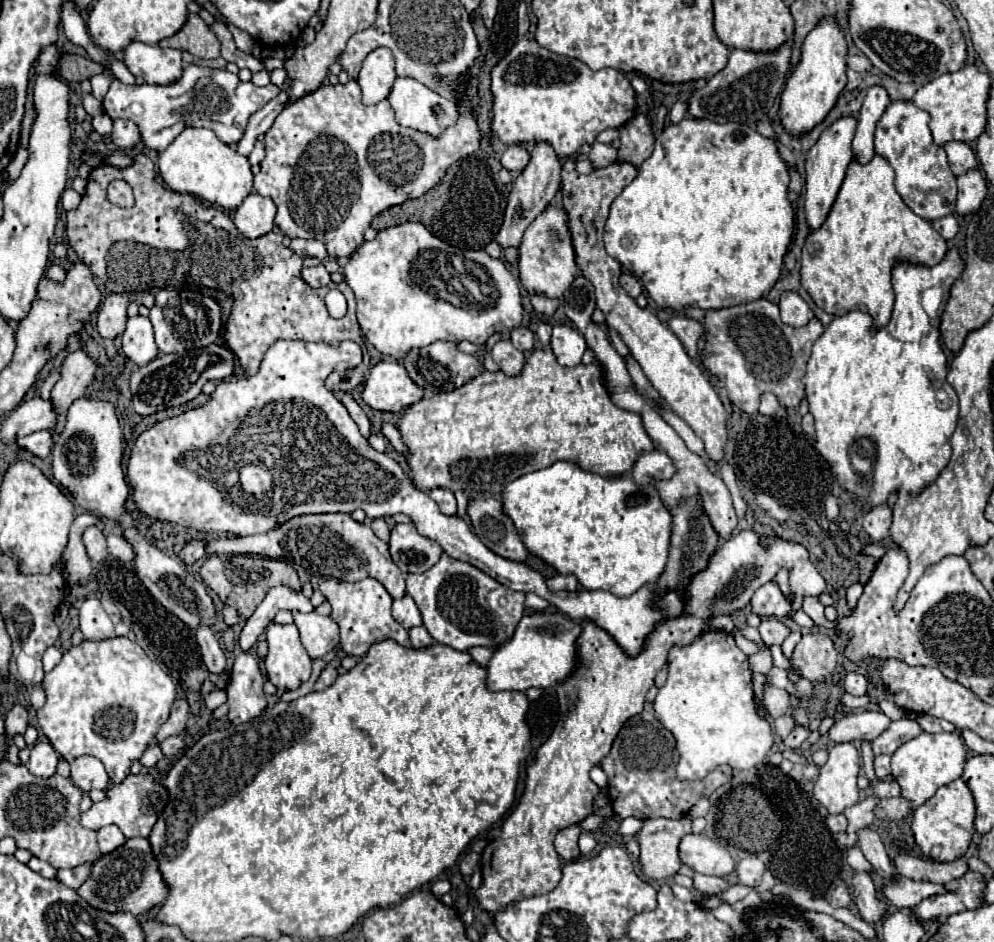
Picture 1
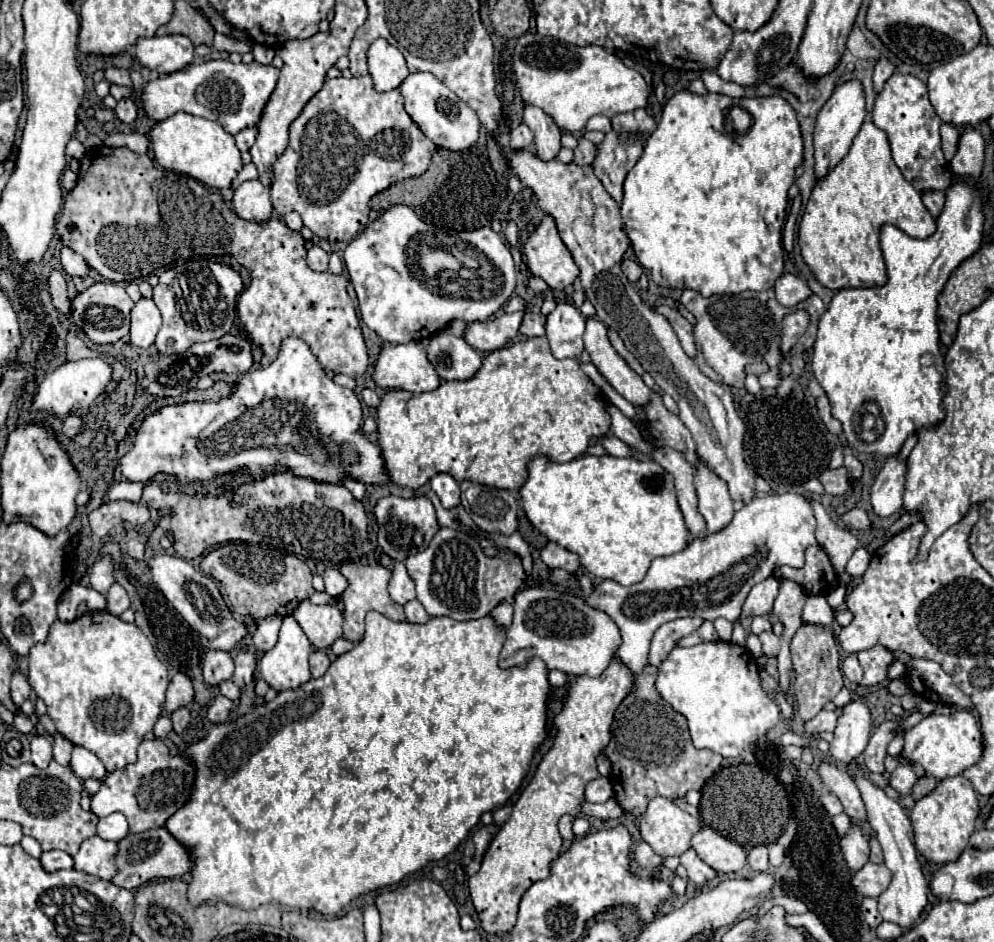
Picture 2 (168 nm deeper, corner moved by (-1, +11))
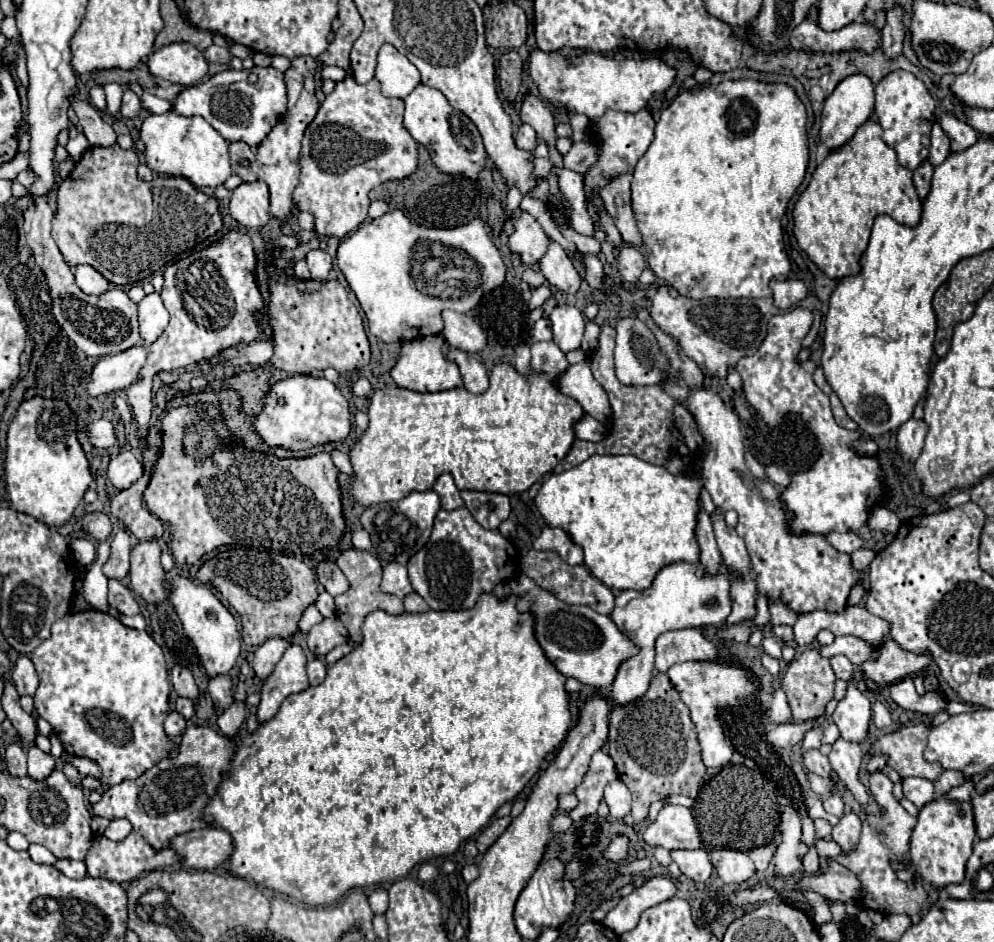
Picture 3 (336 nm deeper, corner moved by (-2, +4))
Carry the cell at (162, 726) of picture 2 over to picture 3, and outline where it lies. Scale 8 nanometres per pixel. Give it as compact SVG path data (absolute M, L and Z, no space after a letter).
M170 712L168 718L164 720L164 730L168 734L168 738L174 738L174 736L180 736L186 728L186 720L178 714L178 712Z

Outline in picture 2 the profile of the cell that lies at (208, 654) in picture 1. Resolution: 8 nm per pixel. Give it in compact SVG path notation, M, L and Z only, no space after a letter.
M209 651L203 661L203 677L211 687L219 687L219 683L231 679L233 675L233 659L225 651Z

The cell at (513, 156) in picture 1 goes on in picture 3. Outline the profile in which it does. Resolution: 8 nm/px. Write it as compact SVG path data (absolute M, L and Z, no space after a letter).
M522 124L516 134L516 146L522 150L534 150L536 144L536 132L528 124Z

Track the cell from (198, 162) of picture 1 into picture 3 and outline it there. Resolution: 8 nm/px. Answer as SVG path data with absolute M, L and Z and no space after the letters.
M174 112L160 116L150 114L140 128L140 138L146 144L146 164L158 174L184 176L196 188L216 188L234 174L230 166L228 142L200 116L186 118Z

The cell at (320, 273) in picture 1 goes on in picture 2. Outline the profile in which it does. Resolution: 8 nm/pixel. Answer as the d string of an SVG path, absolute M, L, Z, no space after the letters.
M313 245L307 251L307 265L313 271L327 271L327 263L329 263L329 253L325 253L319 245Z

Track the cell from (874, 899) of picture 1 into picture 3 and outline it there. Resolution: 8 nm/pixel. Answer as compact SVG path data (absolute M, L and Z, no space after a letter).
M844 814L840 822L832 828L832 840L842 848L842 854L848 856L856 850L856 844L860 842L860 830L862 822L856 814Z

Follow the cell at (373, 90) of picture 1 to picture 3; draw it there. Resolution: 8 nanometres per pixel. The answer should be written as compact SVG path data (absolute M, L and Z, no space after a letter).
M384 44L378 52L376 80L380 82L384 96L406 98L420 84L420 72L394 46Z

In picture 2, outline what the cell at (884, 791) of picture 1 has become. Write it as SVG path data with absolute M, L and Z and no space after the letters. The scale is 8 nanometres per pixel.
M899 765L893 773L891 773L891 787L897 789L901 793L901 797L911 793L911 787L915 785L917 775L913 773L913 769L909 765Z

